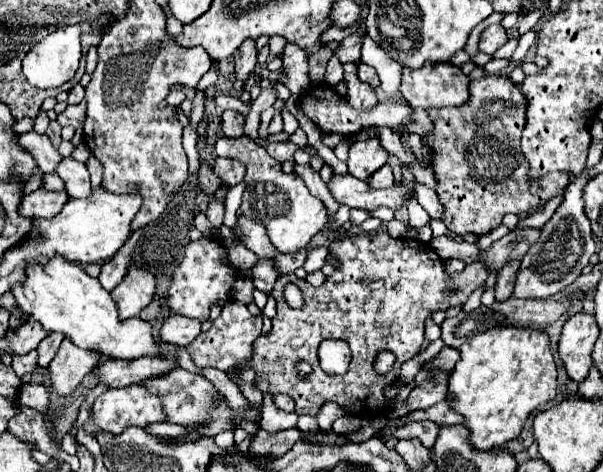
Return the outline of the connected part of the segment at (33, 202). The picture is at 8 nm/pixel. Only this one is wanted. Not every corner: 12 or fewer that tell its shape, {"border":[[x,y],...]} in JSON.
{"border":[[45,188],[23,196],[19,214],[53,218],[61,212],[67,192]]}

